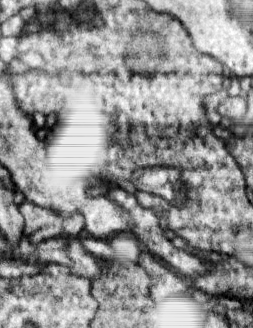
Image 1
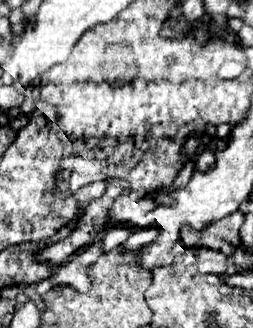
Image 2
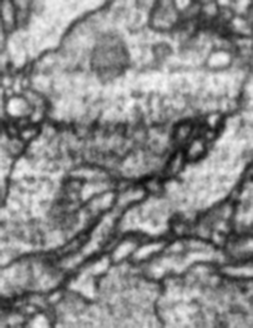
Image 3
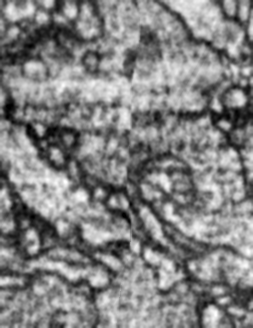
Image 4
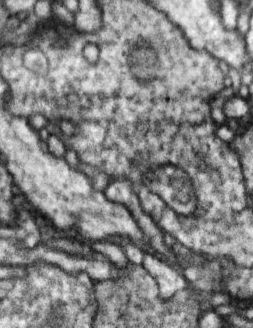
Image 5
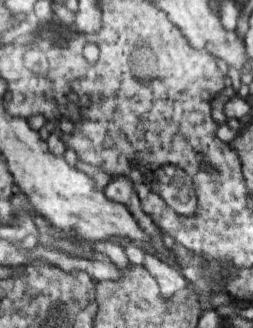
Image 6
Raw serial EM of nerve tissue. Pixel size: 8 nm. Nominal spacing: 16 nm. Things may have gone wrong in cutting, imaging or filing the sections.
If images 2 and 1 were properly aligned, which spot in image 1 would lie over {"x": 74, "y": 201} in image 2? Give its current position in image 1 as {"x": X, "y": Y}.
{"x": 168, "y": 212}

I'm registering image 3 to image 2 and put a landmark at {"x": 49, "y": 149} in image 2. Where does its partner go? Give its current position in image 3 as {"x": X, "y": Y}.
{"x": 59, "y": 160}

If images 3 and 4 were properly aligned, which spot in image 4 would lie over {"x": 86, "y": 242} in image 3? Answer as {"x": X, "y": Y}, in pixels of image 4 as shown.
{"x": 166, "y": 233}

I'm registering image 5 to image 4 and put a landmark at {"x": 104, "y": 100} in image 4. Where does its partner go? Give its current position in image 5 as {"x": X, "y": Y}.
{"x": 104, "y": 91}

